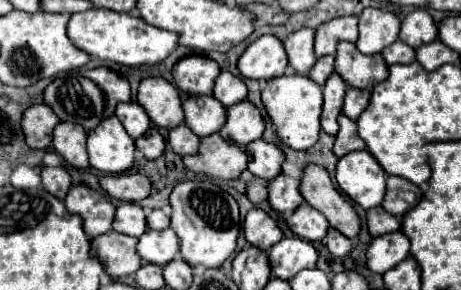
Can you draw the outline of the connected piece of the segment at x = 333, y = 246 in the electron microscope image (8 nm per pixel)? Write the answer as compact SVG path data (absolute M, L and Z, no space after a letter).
M330 228L330 230L328 230L328 236L326 236L326 246L328 246L328 250L332 252L332 256L344 258L344 256L350 252L352 242L350 242L344 234L340 234L338 230Z

